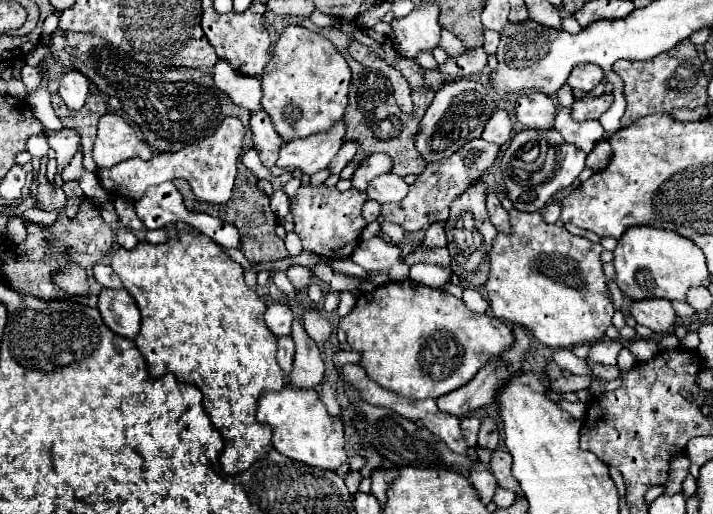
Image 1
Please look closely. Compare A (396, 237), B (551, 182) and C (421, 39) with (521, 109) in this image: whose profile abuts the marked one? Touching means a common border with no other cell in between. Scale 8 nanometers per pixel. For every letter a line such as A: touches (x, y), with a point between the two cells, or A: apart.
A: apart
B: touches (537, 129)
C: apart

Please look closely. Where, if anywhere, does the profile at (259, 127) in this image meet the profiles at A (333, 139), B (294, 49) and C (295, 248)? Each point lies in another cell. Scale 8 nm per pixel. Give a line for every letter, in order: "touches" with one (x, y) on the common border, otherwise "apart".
A: touches (278, 153)
B: touches (273, 125)
C: apart

